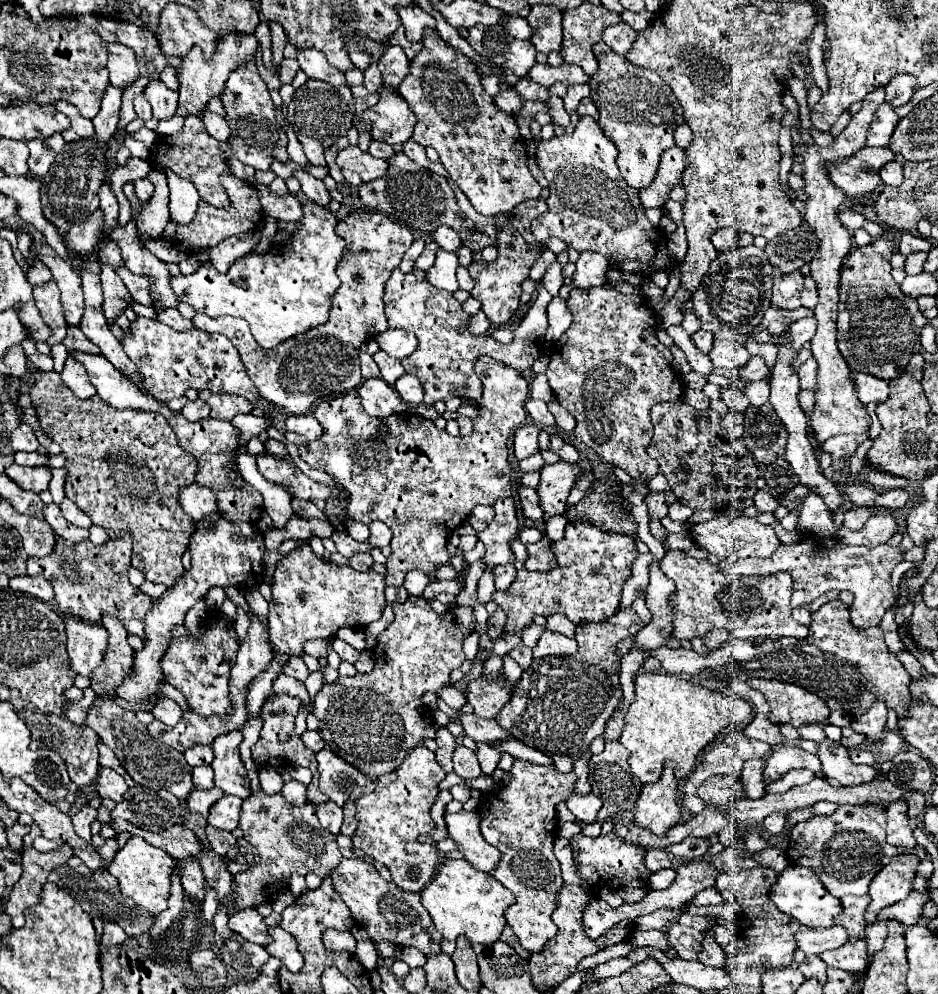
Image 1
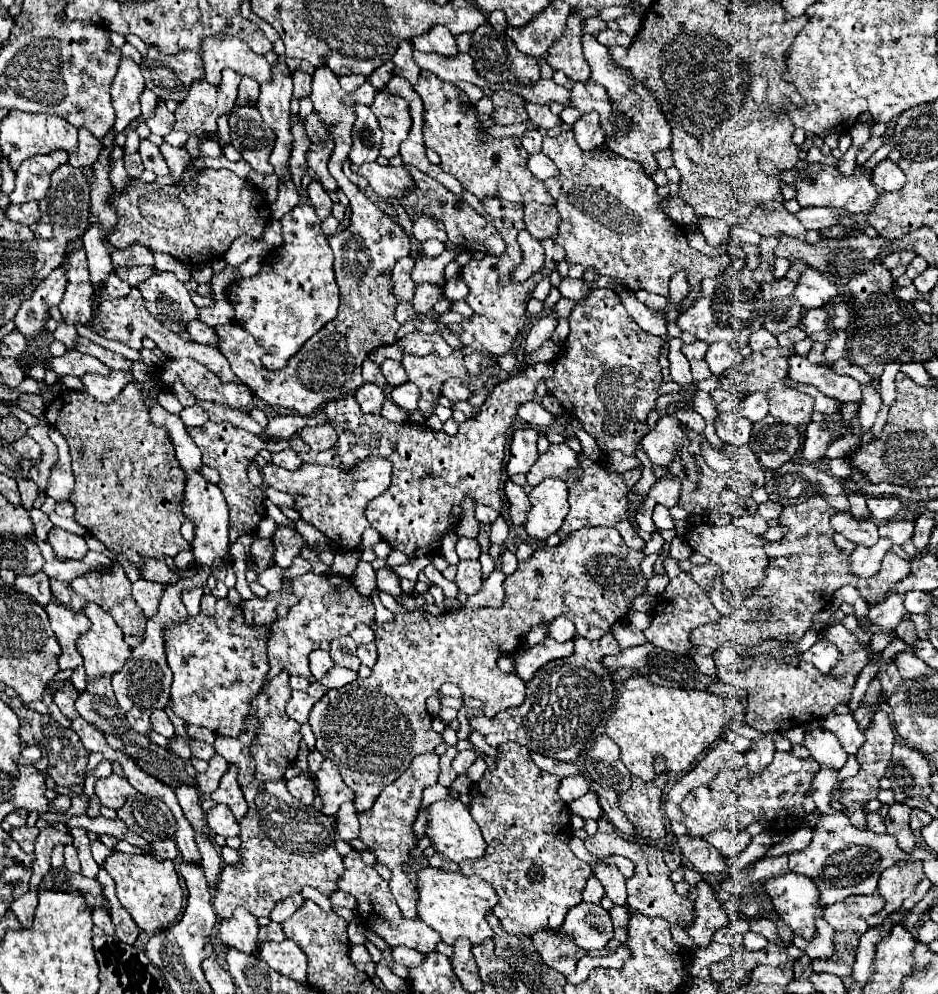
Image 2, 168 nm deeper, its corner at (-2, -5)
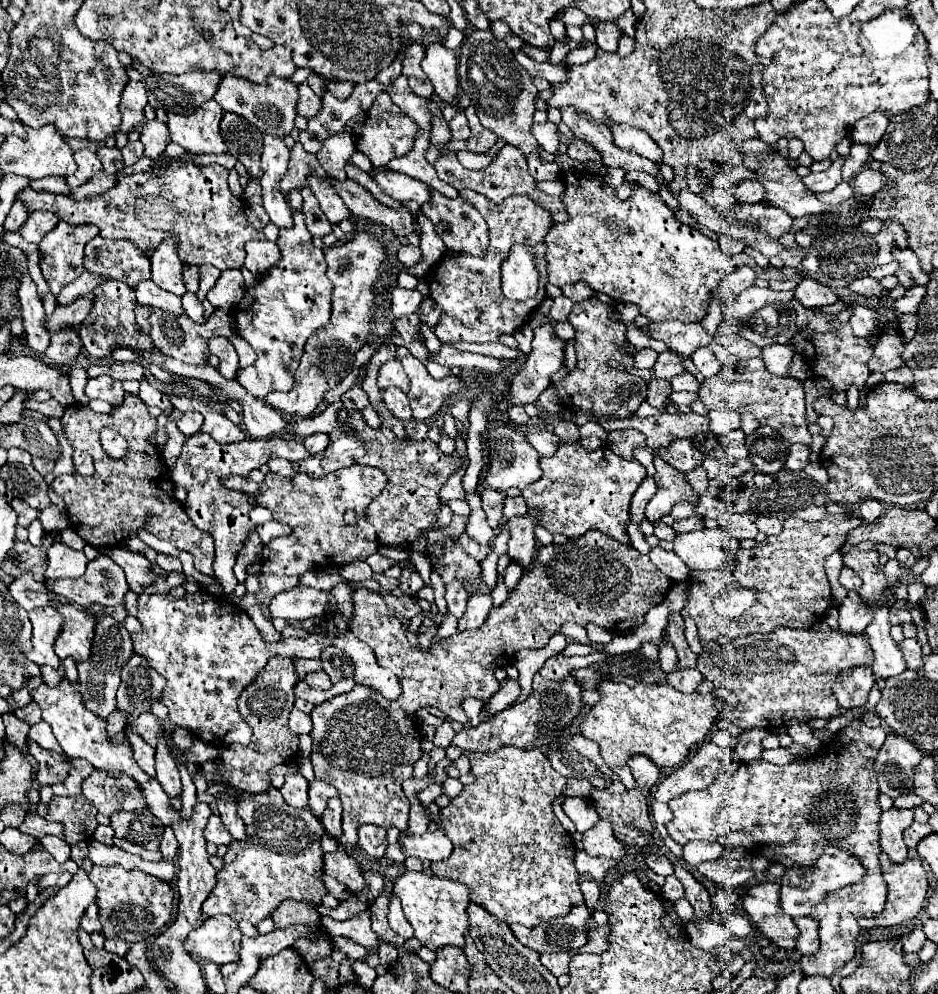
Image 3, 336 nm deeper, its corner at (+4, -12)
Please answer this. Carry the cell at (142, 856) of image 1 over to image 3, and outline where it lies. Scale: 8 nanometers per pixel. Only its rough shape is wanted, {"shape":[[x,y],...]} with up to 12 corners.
{"shape":[[94,866],[104,936],[166,930],[174,892],[138,868]]}

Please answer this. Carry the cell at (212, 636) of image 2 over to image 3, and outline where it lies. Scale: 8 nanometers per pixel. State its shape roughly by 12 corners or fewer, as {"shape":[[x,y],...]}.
{"shape":[[140,594],[134,652],[166,678],[174,726],[248,744],[236,700],[272,656],[232,602]]}

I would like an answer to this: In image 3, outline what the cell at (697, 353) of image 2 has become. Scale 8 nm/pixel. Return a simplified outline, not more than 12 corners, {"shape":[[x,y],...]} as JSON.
{"shape":[[672,350],[658,356],[654,378],[672,380],[684,372],[684,356]]}

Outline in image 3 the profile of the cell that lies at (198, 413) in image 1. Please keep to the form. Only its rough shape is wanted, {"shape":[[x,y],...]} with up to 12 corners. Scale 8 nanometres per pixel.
{"shape":[[186,412],[178,422],[184,436],[200,432],[202,416]]}

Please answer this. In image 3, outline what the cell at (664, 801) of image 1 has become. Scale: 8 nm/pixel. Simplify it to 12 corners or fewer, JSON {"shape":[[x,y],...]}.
{"shape":[[646,756],[628,762],[636,788],[616,778],[594,788],[592,804],[626,846],[644,846],[654,826],[648,794],[660,769]]}

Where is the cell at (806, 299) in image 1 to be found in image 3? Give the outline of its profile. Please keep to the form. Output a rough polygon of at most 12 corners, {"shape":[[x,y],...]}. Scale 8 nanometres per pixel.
{"shape":[[802,278],[794,298],[804,308],[834,304],[838,296],[824,284]]}

